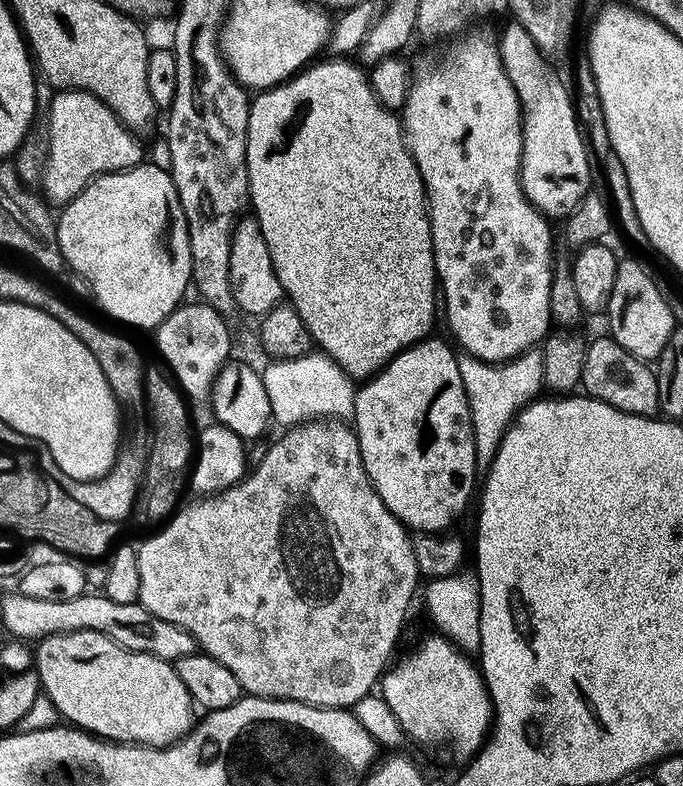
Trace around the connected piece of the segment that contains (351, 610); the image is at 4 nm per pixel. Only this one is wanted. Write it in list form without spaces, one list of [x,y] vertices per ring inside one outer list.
[[[328,418],[323,422],[308,422],[303,426],[292,426],[287,429],[288,432],[281,440],[276,440],[264,452],[264,457],[260,460],[260,465],[256,469],[249,471],[244,479],[238,484],[233,484],[230,488],[225,488],[223,492],[213,495],[211,498],[200,498],[197,504],[181,507],[163,525],[161,532],[153,534],[149,540],[144,540],[138,544],[136,548],[136,557],[138,558],[138,578],[140,579],[140,599],[138,603],[146,610],[150,610],[150,614],[154,614],[158,618],[162,618],[166,622],[174,622],[174,626],[182,626],[182,630],[186,630],[191,634],[197,645],[209,656],[218,658],[222,662],[222,666],[227,666],[234,673],[234,678],[238,678],[241,689],[249,696],[267,696],[270,700],[297,700],[303,704],[313,704],[319,708],[343,708],[351,709],[363,696],[371,693],[377,687],[378,681],[383,677],[386,669],[389,667],[390,661],[393,659],[392,651],[396,648],[396,643],[400,640],[400,631],[404,628],[404,619],[408,616],[408,607],[412,604],[412,595],[416,592],[416,579],[421,579],[421,572],[418,563],[415,561],[415,546],[413,537],[410,535],[409,529],[404,527],[404,523],[394,514],[390,514],[390,510],[382,502],[382,498],[374,490],[374,486],[370,482],[370,478],[366,474],[366,466],[362,462],[362,454],[358,446],[358,438],[355,431],[351,427],[348,428],[347,423],[341,422],[336,418]]]

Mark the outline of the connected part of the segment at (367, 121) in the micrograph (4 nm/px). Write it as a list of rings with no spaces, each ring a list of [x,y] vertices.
[[[327,58],[321,64],[312,62],[303,70],[296,73],[295,76],[278,84],[274,88],[265,88],[259,93],[260,96],[251,101],[248,109],[248,141],[246,142],[246,166],[248,167],[248,195],[250,197],[250,208],[254,213],[256,220],[260,223],[262,234],[266,238],[266,246],[270,246],[270,258],[274,262],[274,270],[278,274],[278,282],[282,282],[284,287],[284,295],[296,307],[298,314],[302,314],[302,322],[306,322],[306,330],[310,330],[313,345],[323,355],[329,356],[330,359],[347,376],[352,377],[353,381],[363,382],[370,376],[376,375],[388,361],[393,360],[403,348],[409,348],[412,344],[418,343],[419,340],[425,339],[429,335],[428,332],[435,322],[436,316],[438,320],[438,281],[436,279],[436,267],[434,266],[434,250],[432,249],[432,231],[430,230],[430,218],[428,217],[428,197],[424,194],[424,183],[422,182],[422,174],[418,170],[418,166],[414,162],[414,158],[408,152],[408,148],[404,145],[404,130],[399,119],[396,120],[389,109],[383,108],[378,102],[378,98],[372,89],[372,81],[369,73],[359,68],[359,63],[351,64],[348,58]]]

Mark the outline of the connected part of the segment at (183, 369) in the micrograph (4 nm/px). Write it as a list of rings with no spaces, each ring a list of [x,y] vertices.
[[[203,302],[188,303],[181,303],[180,307],[175,308],[155,329],[156,348],[160,351],[159,359],[180,385],[185,397],[192,402],[207,401],[212,395],[212,384],[216,381],[216,375],[229,363],[232,336],[224,322],[225,313],[214,310],[214,306]]]

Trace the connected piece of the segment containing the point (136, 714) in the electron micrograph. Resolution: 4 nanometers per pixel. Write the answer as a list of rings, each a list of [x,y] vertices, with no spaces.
[[[82,630],[45,636],[35,645],[34,667],[40,675],[43,695],[48,695],[49,702],[68,719],[65,721],[69,725],[83,728],[85,733],[97,732],[105,741],[163,748],[165,744],[181,740],[193,727],[194,705],[175,667],[162,658],[126,650],[118,646],[118,642],[106,638],[106,634]]]

